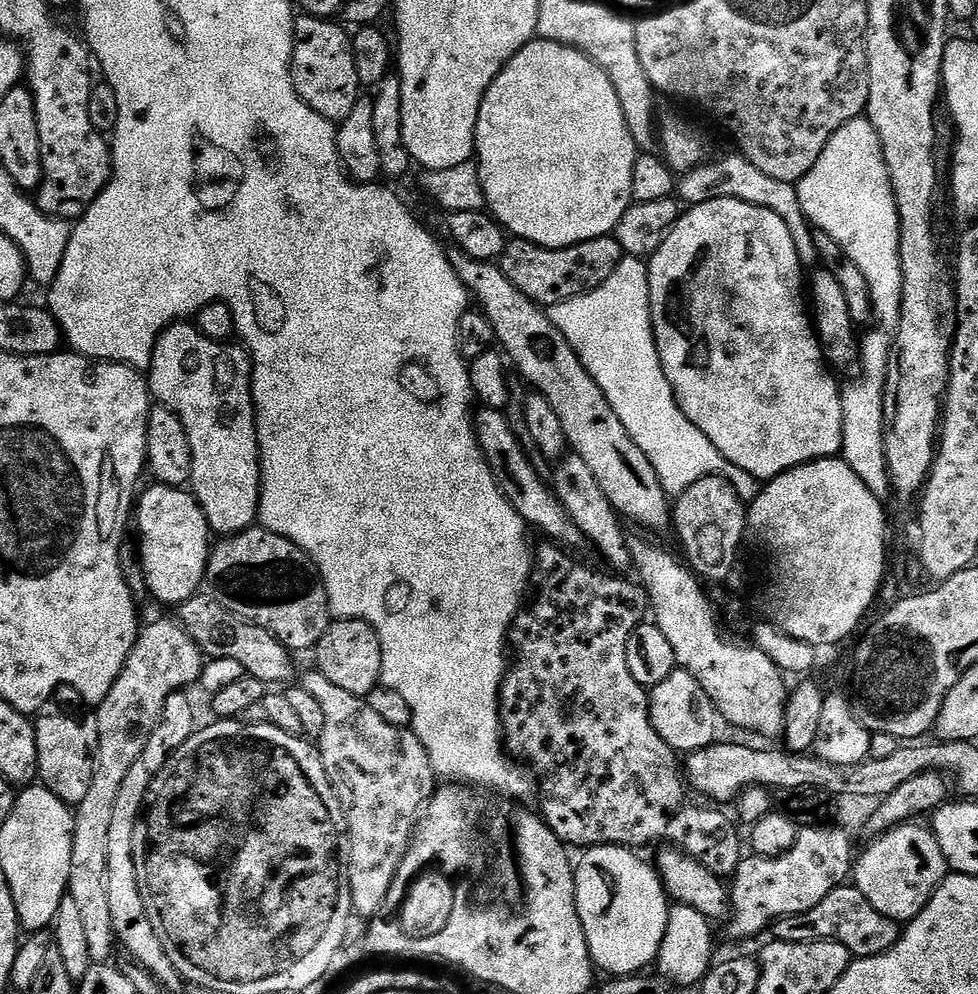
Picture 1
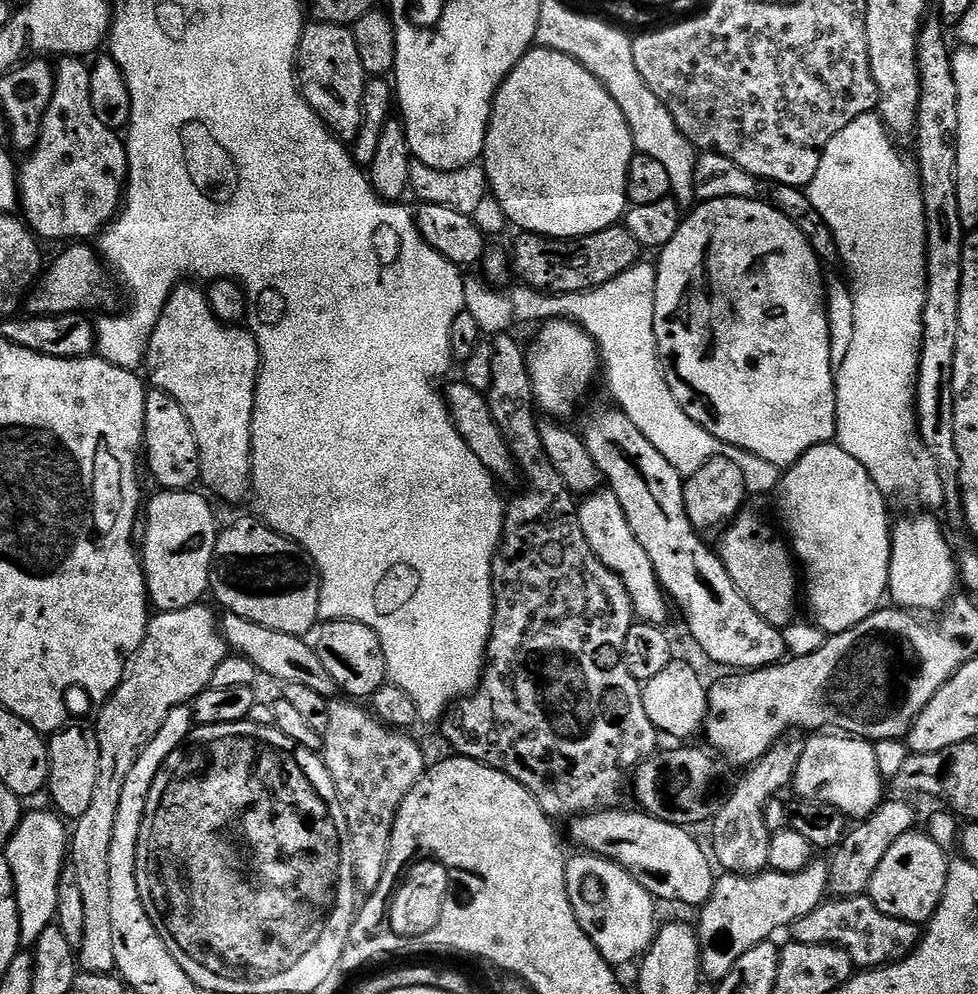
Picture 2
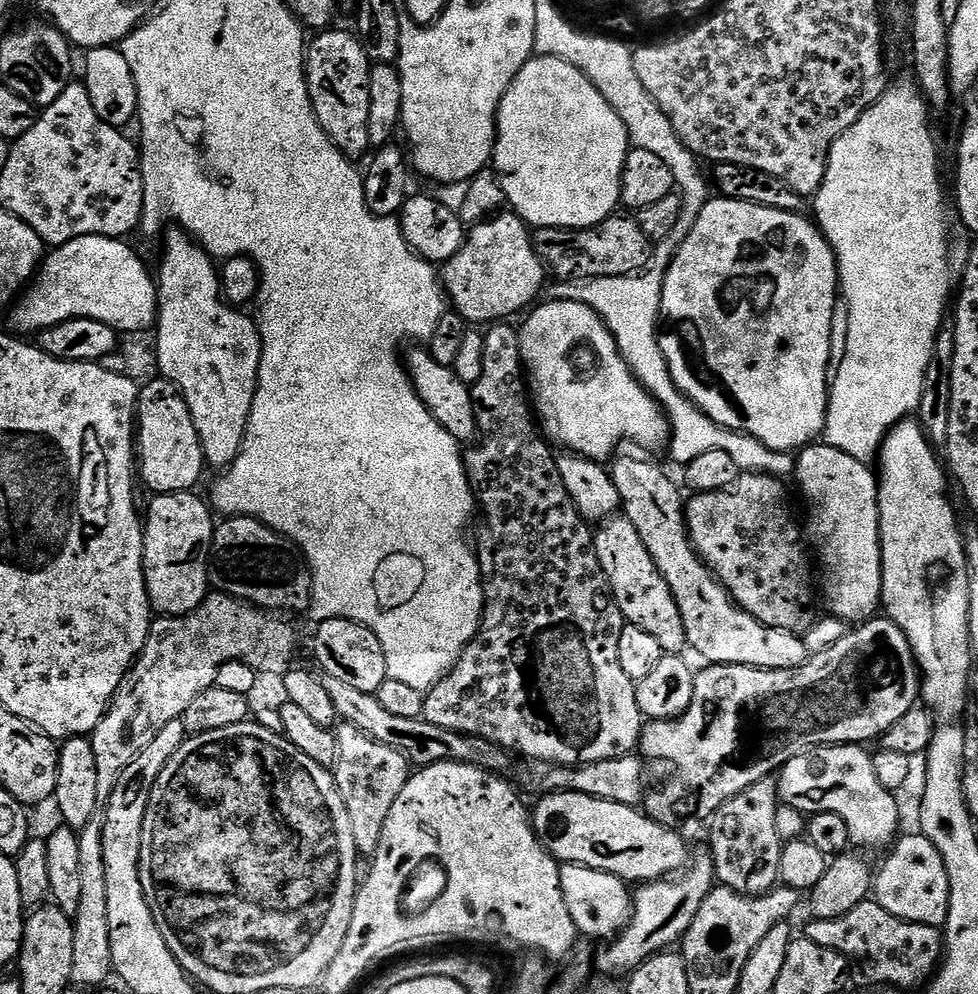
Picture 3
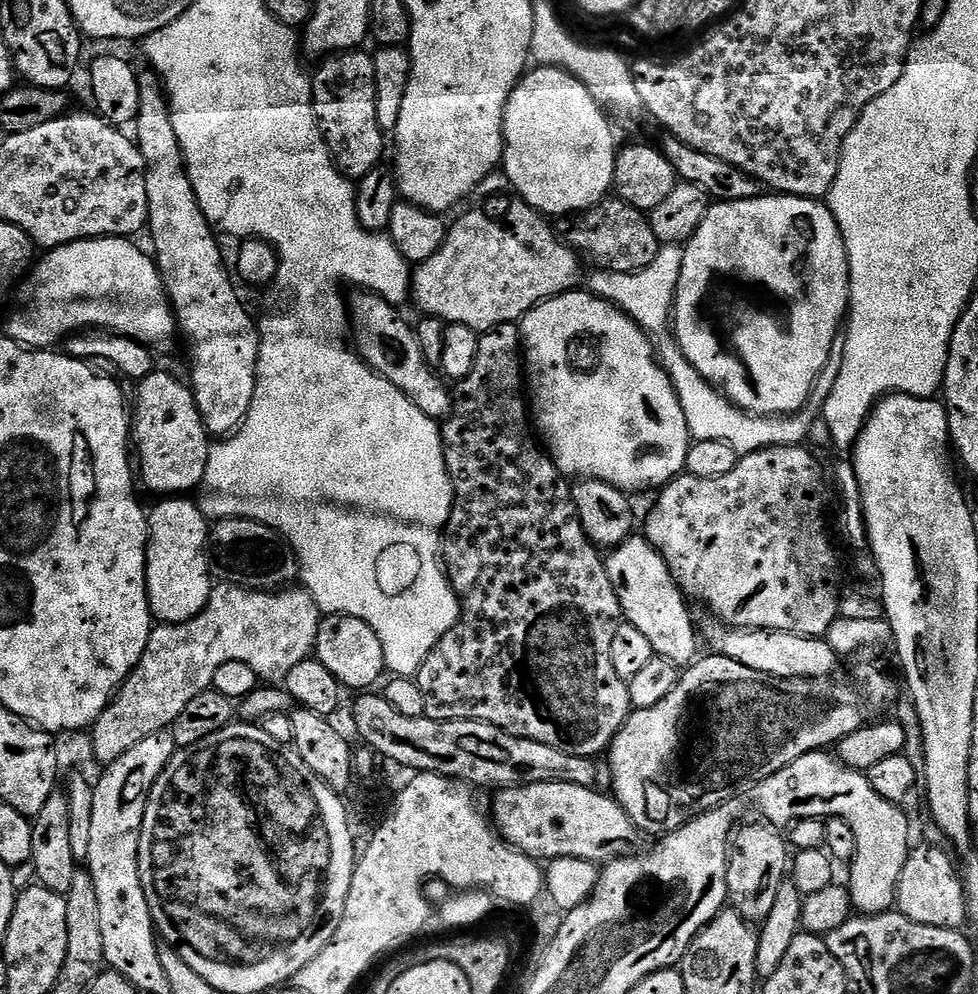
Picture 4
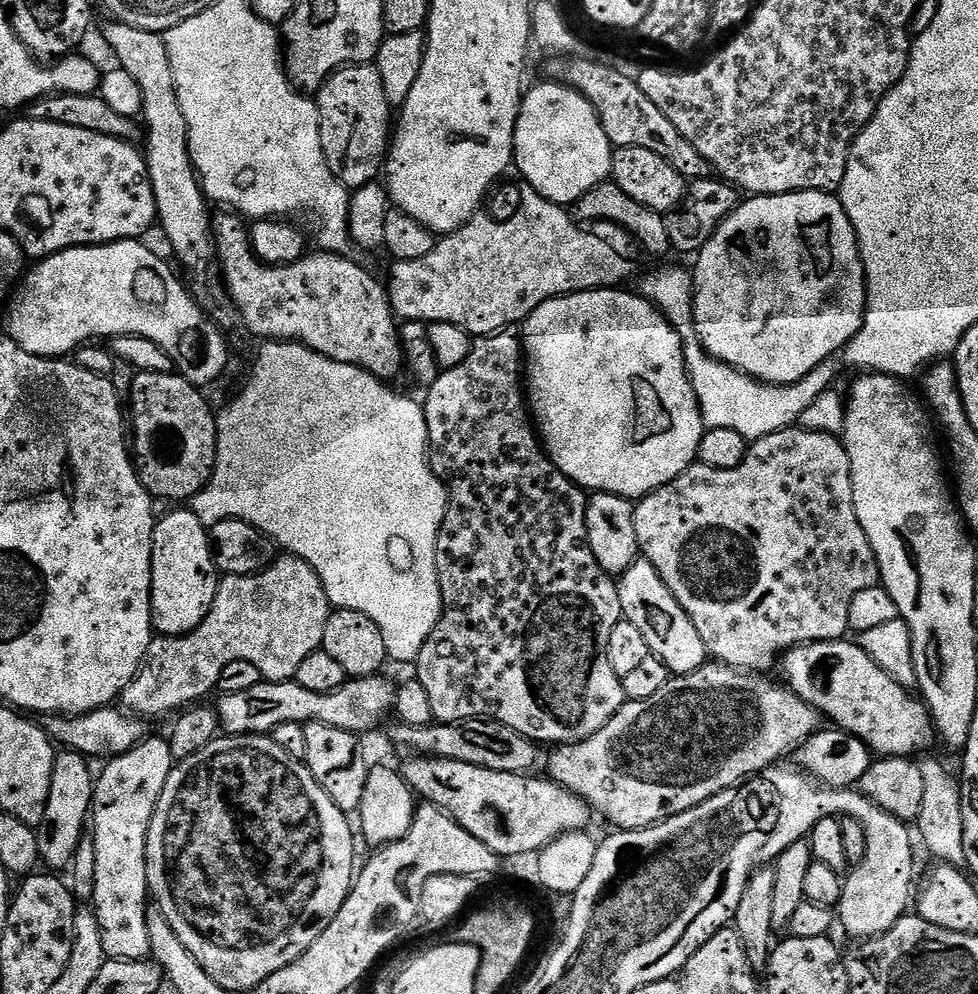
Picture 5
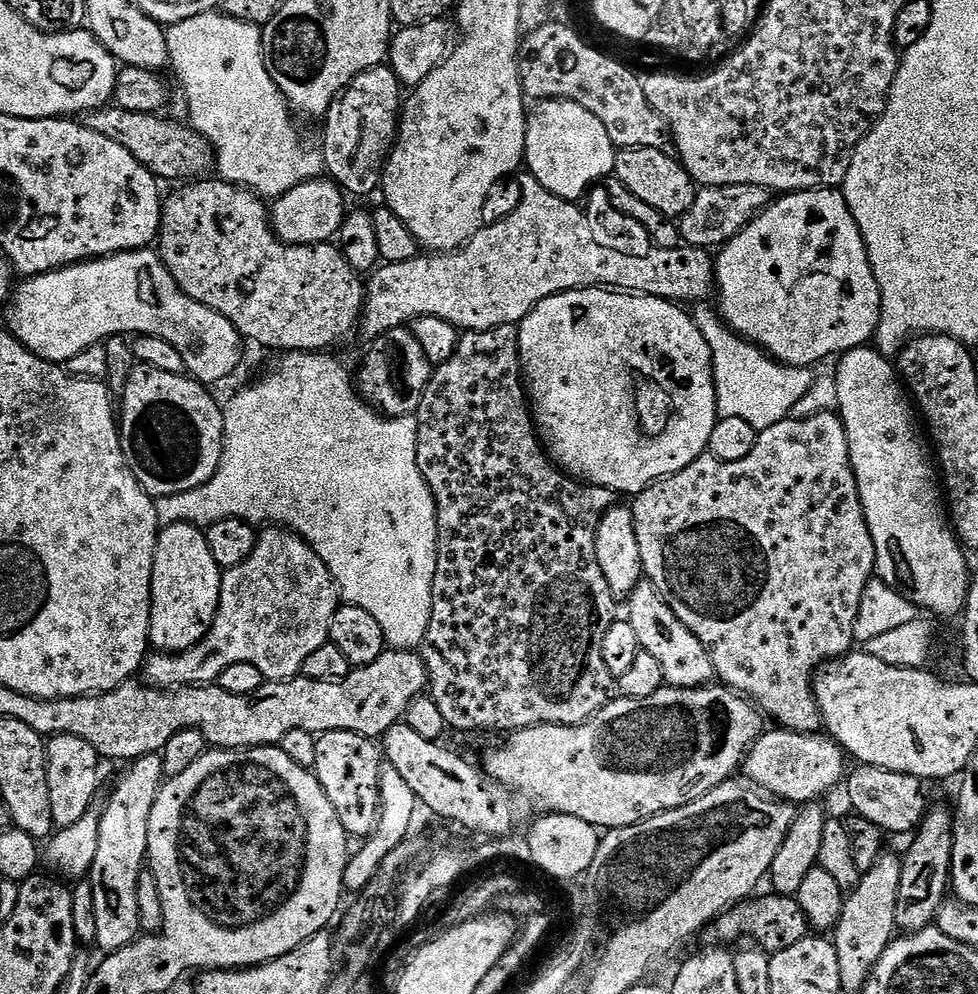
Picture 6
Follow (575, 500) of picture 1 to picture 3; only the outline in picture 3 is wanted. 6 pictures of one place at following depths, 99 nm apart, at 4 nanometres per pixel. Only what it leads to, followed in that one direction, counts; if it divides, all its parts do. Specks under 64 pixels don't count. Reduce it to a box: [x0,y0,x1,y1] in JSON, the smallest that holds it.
[594,518,688,654]

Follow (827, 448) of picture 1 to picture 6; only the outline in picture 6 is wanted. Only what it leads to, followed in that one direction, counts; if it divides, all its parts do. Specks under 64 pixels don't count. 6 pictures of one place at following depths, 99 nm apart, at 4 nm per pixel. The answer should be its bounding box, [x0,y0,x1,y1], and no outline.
[715,188,880,366]

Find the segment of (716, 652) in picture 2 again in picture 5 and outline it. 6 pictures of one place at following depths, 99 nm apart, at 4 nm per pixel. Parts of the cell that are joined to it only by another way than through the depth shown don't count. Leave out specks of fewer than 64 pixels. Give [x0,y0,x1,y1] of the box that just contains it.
[782,638,938,757]

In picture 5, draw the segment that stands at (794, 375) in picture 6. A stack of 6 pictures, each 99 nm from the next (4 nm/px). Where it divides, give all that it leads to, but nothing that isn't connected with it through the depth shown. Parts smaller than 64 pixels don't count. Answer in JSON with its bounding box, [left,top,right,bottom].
[638,268,836,442]

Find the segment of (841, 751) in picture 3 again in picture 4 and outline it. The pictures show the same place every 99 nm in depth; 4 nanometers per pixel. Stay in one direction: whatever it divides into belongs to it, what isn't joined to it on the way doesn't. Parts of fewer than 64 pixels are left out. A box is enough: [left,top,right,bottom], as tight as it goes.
[751,751,912,916]

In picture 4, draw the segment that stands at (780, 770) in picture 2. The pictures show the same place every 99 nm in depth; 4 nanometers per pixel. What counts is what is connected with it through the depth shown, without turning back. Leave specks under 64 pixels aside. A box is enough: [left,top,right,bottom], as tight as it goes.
[728,822,790,922]

